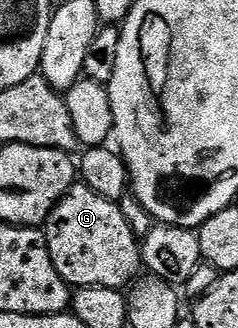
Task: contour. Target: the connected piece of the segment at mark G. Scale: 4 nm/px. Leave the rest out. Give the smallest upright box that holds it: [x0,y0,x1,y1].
[45,183,141,290]

